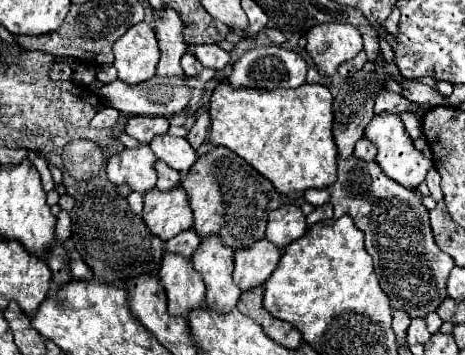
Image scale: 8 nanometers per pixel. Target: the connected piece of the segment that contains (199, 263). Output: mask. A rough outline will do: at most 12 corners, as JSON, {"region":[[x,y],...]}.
{"region":[[217,237],[191,259],[207,287],[207,307],[235,309],[233,251]]}

